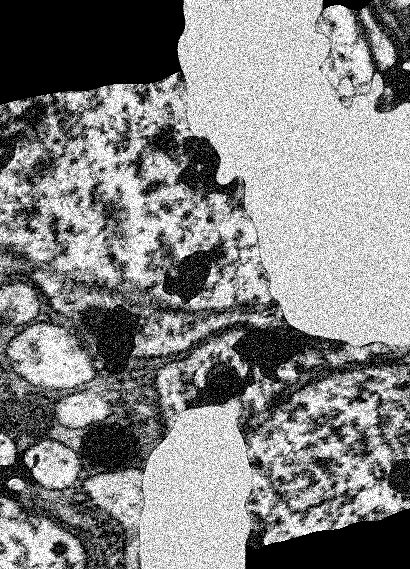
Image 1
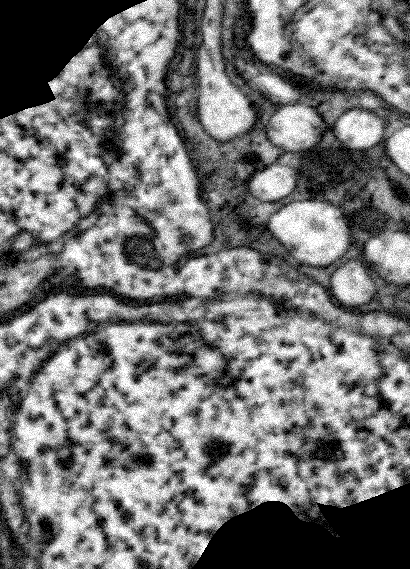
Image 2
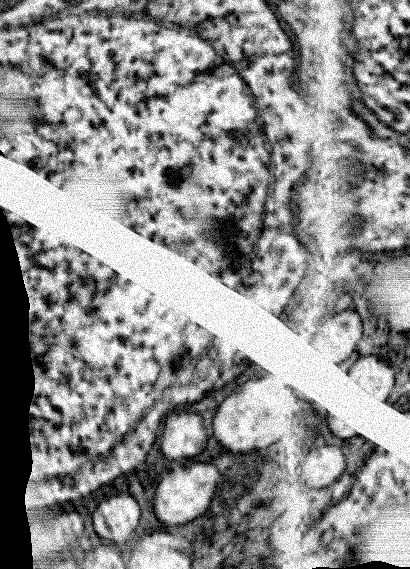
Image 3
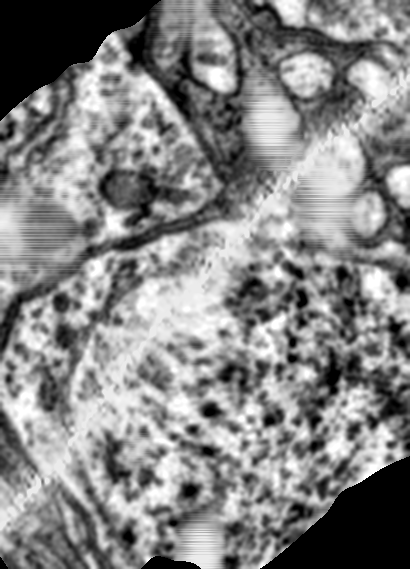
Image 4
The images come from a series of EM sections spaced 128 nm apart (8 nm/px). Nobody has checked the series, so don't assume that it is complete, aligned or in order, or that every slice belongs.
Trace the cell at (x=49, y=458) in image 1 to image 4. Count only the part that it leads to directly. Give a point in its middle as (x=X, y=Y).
(x=304, y=73)

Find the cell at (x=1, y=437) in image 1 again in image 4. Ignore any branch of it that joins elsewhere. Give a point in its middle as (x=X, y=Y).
(x=369, y=75)

